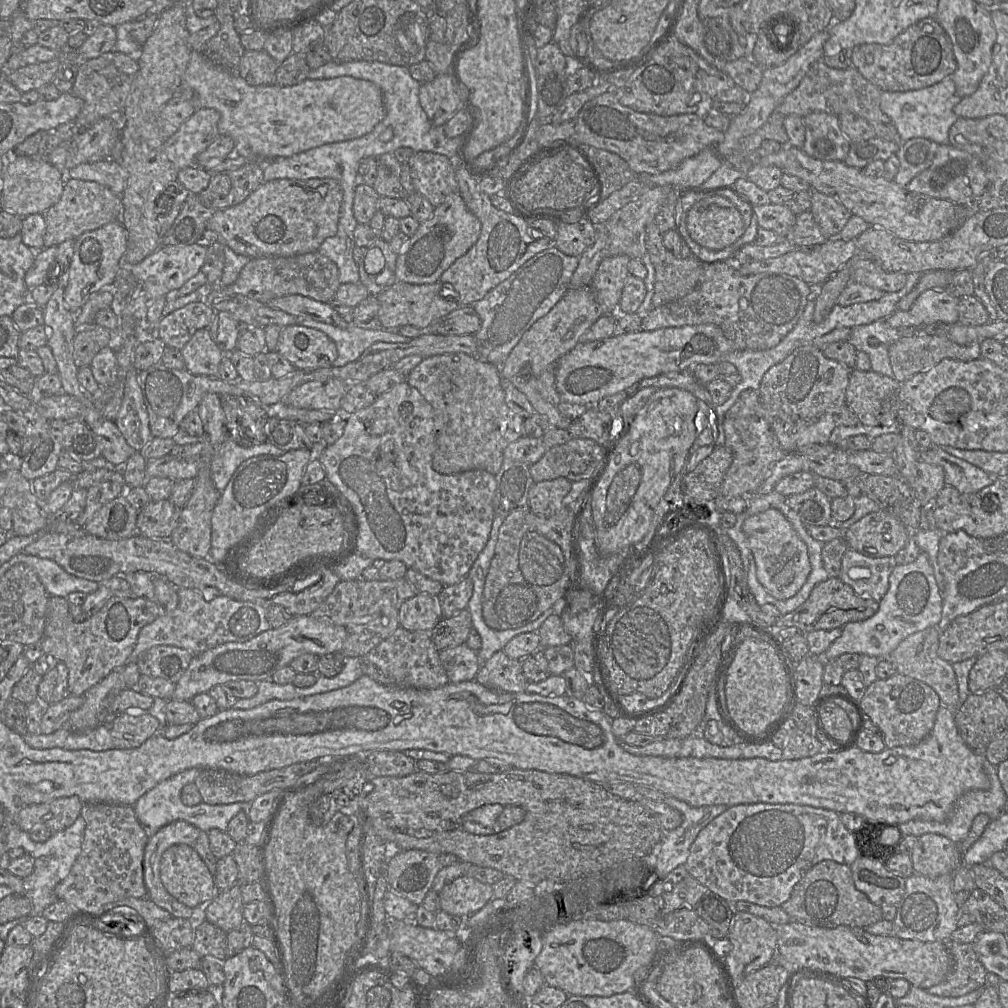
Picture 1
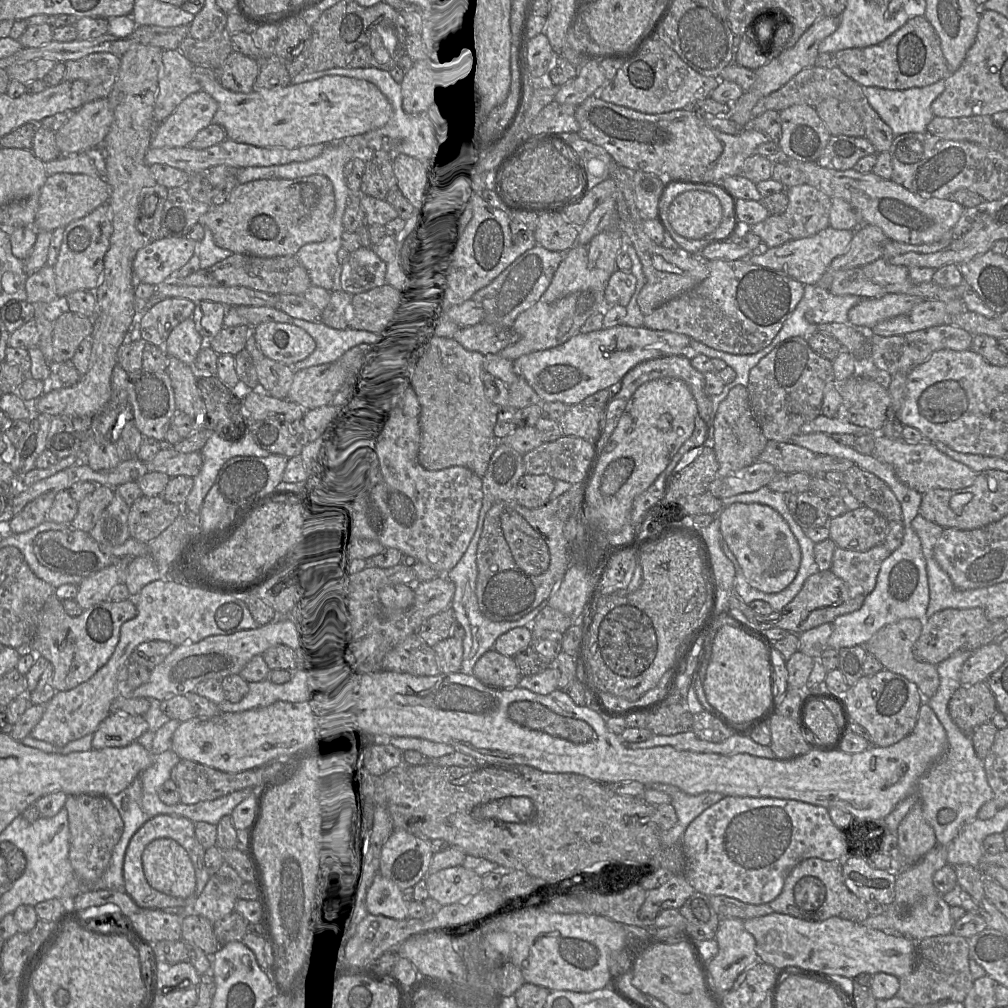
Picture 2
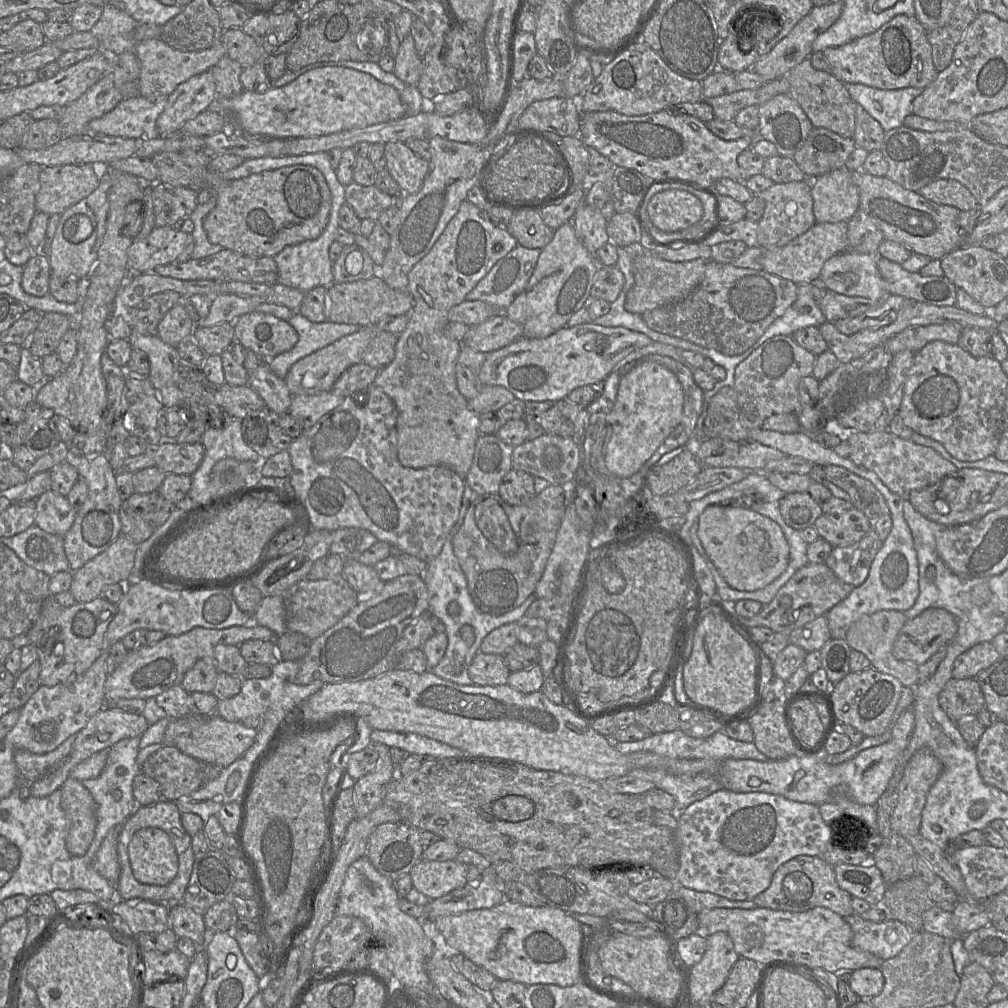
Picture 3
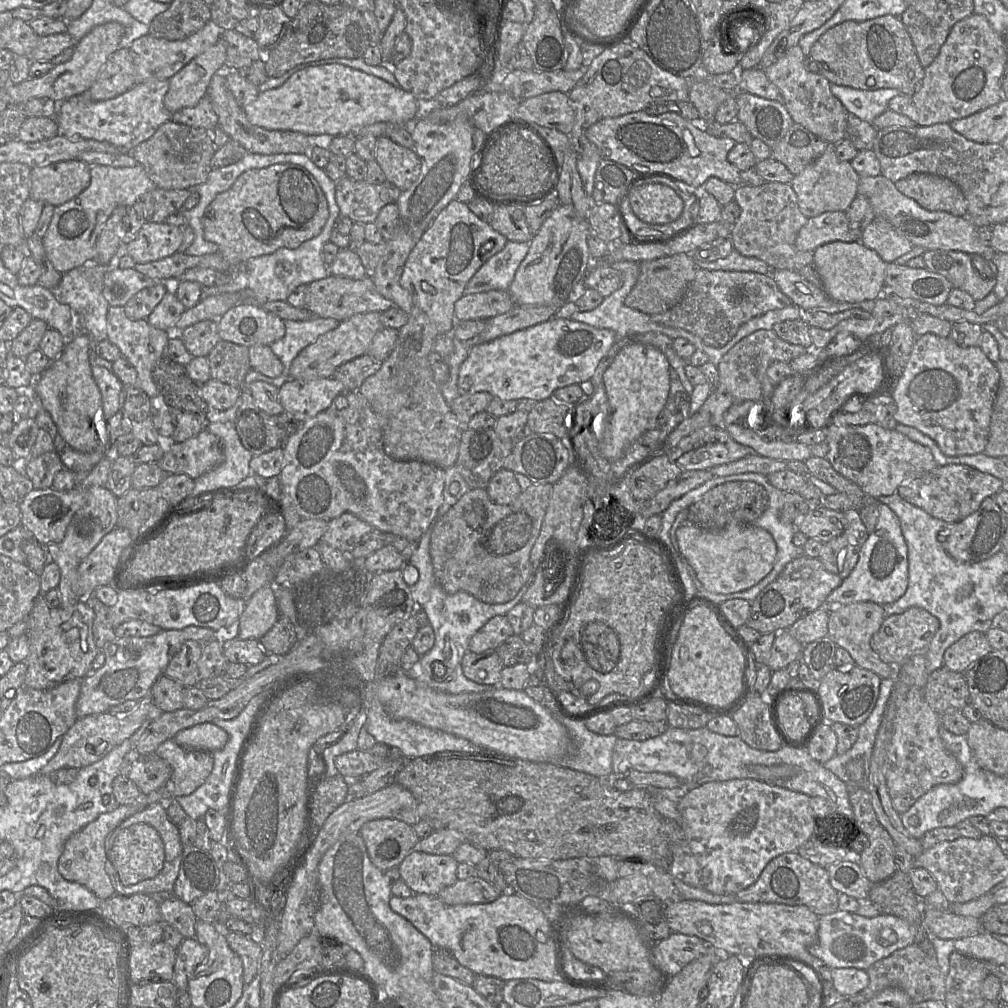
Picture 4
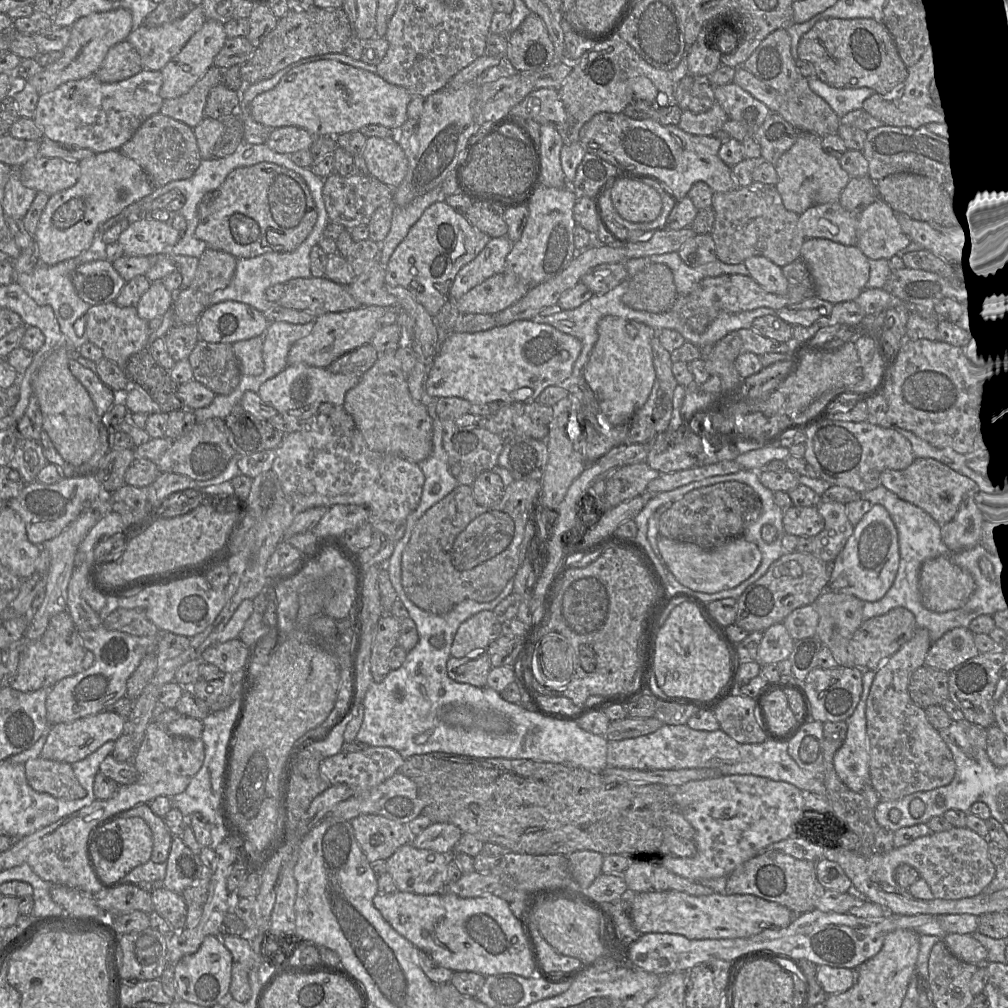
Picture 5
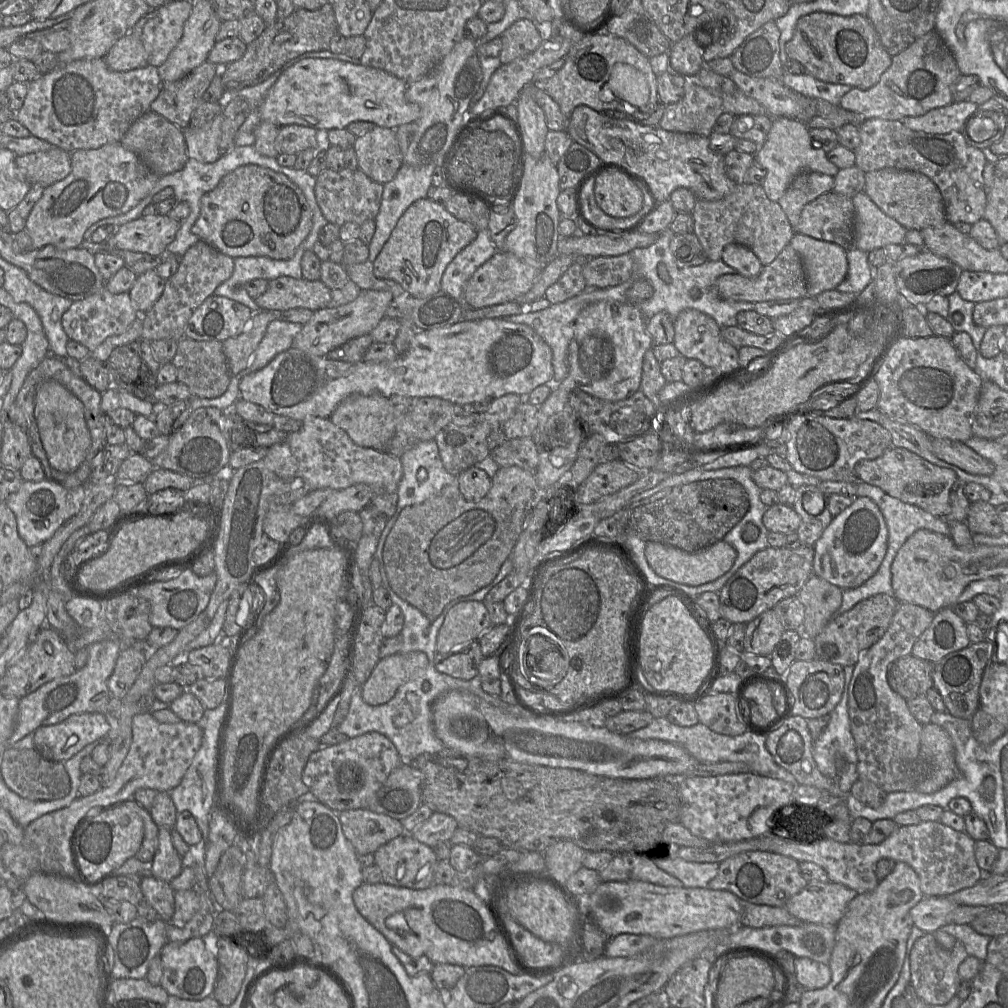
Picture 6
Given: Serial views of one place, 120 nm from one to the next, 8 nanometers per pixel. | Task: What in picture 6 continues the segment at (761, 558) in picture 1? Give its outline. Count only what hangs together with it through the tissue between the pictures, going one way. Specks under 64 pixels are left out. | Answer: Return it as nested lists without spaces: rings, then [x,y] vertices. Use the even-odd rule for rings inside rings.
[[[723,540],[695,552],[687,552],[671,545],[649,541],[646,542],[645,557],[649,566],[660,577],[688,586],[699,586],[725,574],[732,567],[737,553],[733,546]]]

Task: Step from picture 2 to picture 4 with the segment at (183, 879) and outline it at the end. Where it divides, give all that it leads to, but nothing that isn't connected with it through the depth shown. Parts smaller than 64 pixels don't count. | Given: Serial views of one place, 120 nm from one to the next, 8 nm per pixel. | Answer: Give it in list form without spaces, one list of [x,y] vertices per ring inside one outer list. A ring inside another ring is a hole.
[[[145,823],[133,824],[121,830],[115,837],[112,848],[109,834],[105,842],[105,849],[108,861],[115,867],[120,882],[124,885],[133,885],[156,877],[165,863],[163,840],[154,827]]]

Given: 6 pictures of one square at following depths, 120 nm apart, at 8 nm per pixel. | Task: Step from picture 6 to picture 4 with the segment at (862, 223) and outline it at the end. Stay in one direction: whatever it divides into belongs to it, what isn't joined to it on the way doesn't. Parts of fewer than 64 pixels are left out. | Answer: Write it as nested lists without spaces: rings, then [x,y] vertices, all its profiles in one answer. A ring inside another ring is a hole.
[[[878,217],[865,228],[860,242],[877,252],[886,263],[895,262],[914,247],[889,222]]]

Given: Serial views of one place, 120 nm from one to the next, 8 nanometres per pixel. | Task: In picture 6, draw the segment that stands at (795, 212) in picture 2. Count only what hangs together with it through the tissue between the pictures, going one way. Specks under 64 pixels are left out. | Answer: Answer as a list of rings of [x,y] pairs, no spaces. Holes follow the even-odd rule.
[[[743,183],[736,185],[733,192],[717,201],[697,200],[691,212],[694,222],[693,233],[699,239],[709,260],[720,261],[724,248],[729,244],[739,244],[753,251],[763,266],[770,264],[788,245],[796,234],[785,212],[778,202],[770,200],[762,185]]]

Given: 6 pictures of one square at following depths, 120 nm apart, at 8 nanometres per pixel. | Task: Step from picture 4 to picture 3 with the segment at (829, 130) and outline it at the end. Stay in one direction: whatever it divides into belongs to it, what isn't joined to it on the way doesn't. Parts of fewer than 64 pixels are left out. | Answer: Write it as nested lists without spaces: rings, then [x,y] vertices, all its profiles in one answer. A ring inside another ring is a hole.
[[[807,58],[793,67],[786,75],[790,84],[789,95],[805,112],[814,128],[825,128],[842,137],[853,138],[857,103],[849,95],[846,84],[831,72],[816,70]]]

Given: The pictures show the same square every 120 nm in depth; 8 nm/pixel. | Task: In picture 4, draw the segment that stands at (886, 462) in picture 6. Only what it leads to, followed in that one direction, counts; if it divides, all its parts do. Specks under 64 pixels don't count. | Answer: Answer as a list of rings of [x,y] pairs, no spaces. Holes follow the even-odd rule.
[[[963,464],[937,466],[920,478],[903,483],[899,495],[906,501],[923,509],[935,518],[948,523],[959,522],[977,511],[987,497],[994,497],[1002,490],[1002,481]]]

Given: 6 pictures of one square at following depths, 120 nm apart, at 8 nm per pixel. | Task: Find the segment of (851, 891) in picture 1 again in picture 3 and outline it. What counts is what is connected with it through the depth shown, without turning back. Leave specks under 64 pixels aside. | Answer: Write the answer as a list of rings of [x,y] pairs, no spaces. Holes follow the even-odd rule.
[[[805,855],[797,856],[779,866],[772,877],[770,886],[757,895],[753,902],[760,908],[789,912],[805,912],[822,907],[844,918],[855,914],[851,904],[852,896],[837,884],[834,866],[821,857]]]

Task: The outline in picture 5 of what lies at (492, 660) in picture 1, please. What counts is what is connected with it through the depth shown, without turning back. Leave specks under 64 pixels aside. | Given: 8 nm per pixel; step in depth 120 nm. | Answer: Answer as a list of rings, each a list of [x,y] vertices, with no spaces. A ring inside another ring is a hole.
[[[473,650],[463,657],[450,657],[446,664],[450,678],[473,686],[487,685],[487,677],[492,668],[487,650]]]

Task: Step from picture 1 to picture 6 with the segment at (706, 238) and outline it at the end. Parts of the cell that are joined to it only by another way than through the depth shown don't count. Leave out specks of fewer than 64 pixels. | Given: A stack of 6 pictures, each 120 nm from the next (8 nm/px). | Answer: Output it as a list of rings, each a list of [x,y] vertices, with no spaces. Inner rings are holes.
[[[615,170],[604,171],[595,180],[594,197],[598,207],[607,215],[627,218],[637,214],[644,201],[641,184]]]

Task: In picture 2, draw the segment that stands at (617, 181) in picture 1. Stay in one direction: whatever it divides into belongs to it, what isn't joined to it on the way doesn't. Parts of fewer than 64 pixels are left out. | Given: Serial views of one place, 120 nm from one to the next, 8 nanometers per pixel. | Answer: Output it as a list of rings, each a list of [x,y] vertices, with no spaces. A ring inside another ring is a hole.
[[[562,133],[544,137],[563,139],[573,148],[580,159],[589,189],[610,179],[616,166],[619,166],[604,148],[582,139],[578,133]]]

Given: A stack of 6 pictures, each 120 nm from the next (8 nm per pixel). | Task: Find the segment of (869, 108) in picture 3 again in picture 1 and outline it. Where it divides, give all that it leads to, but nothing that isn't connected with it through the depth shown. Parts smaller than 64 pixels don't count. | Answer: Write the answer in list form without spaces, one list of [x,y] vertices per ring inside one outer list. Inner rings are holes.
[[[945,78],[936,84],[918,90],[882,91],[880,109],[891,119],[901,141],[925,138],[939,144],[949,144],[949,130],[959,119],[953,111],[959,100],[953,80]]]

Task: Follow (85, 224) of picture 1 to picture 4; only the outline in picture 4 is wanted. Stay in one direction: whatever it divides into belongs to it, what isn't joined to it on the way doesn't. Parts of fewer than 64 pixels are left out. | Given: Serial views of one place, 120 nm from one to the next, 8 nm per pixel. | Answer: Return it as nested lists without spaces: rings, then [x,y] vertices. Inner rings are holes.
[[[80,160],[60,161],[31,168],[30,197],[54,207],[75,199],[90,184],[90,166]]]

